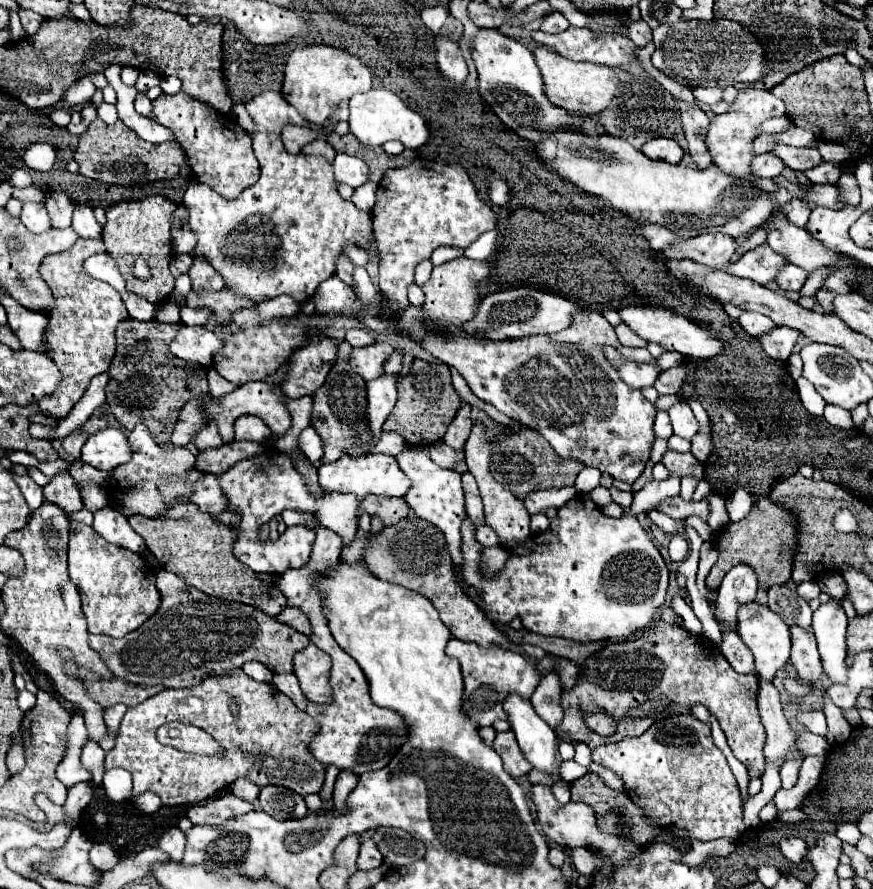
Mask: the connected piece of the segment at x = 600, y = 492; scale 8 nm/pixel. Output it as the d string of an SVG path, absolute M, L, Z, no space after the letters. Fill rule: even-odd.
M595 488L595 490L591 490L591 498L593 498L593 502L595 502L597 506L601 506L601 508L613 502L609 490L605 490L605 488Z

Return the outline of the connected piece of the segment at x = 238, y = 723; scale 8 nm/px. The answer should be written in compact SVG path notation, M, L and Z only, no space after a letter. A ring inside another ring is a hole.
M235 668L229 674L219 674L219 676L209 676L205 678L199 686L193 688L179 688L179 690L161 690L159 694L147 698L135 708L129 708L113 750L105 752L105 770L111 768L123 768L131 772L133 776L133 796L139 796L143 792L155 792L165 806L179 806L179 804L201 804L201 800L211 798L213 794L221 792L227 788L235 778L247 778L255 782L257 786L267 786L271 782L279 786L287 786L295 790L301 796L307 794L319 794L319 790L325 784L325 764L315 760L309 752L309 744L313 736L319 732L319 722L311 718L307 712L297 710L297 706L275 686L257 682L249 678L241 668ZM231 702L235 702L239 714L237 718L231 714ZM179 720L183 724L197 726L211 734L223 748L225 756L197 756L197 754L187 754L171 746L163 746L157 740L157 728L171 722Z

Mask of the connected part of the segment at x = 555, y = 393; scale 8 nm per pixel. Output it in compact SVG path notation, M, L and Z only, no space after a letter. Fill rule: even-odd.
M577 312L571 316L571 326L567 330L545 336L519 338L517 342L477 342L475 338L463 334L461 328L451 326L439 336L423 338L421 346L443 364L457 368L479 400L493 404L499 412L507 414L513 420L519 420L523 426L541 432L561 458L579 460L585 466L593 466L601 472L607 472L615 480L625 484L633 484L643 474L651 458L651 448L655 440L655 406L645 400L641 390L629 388L625 382L621 382L619 372L605 358L601 346L613 346L630 361L641 362L643 358L645 363L655 363L655 359L647 348L623 346L617 340L611 324L599 312ZM579 440L585 440L585 446L579 446Z

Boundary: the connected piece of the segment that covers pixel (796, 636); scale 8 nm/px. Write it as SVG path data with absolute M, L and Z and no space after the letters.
M791 626L789 630L791 630L791 664L795 666L801 680L817 684L823 678L823 666L813 630L805 630L801 626Z

